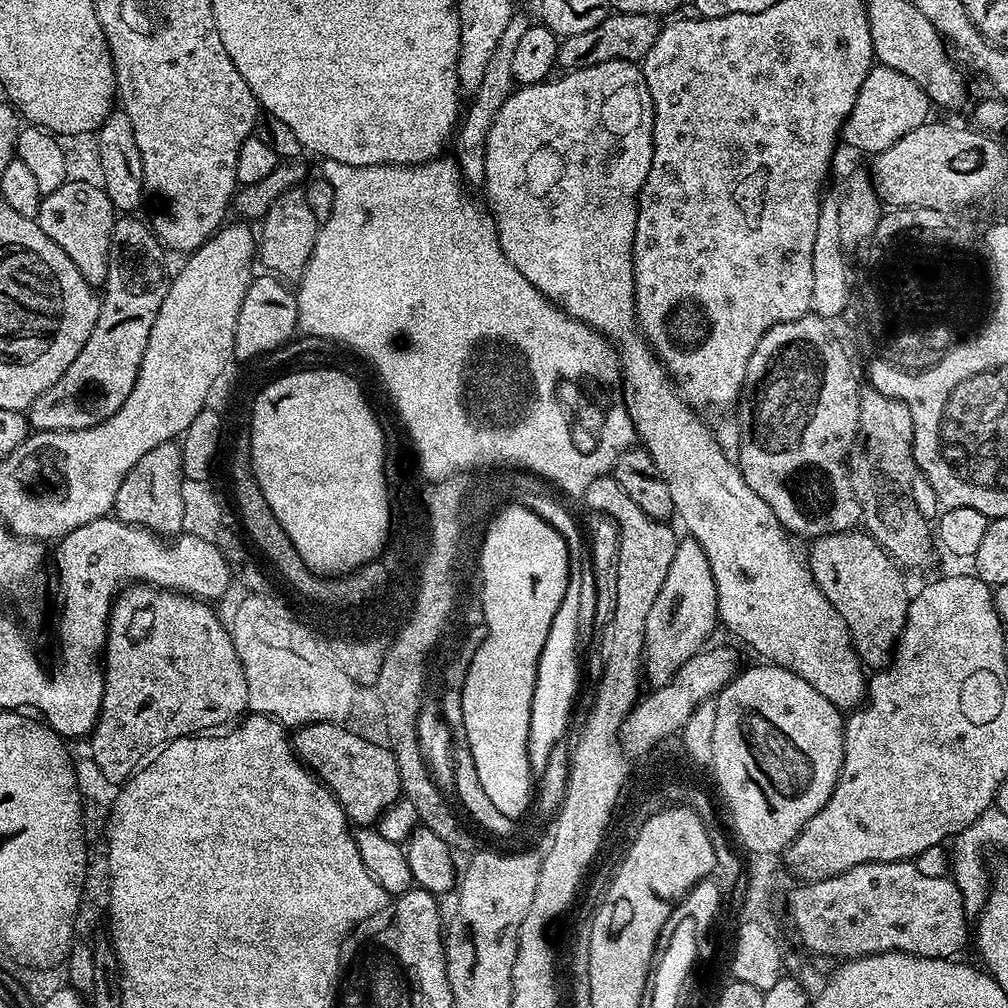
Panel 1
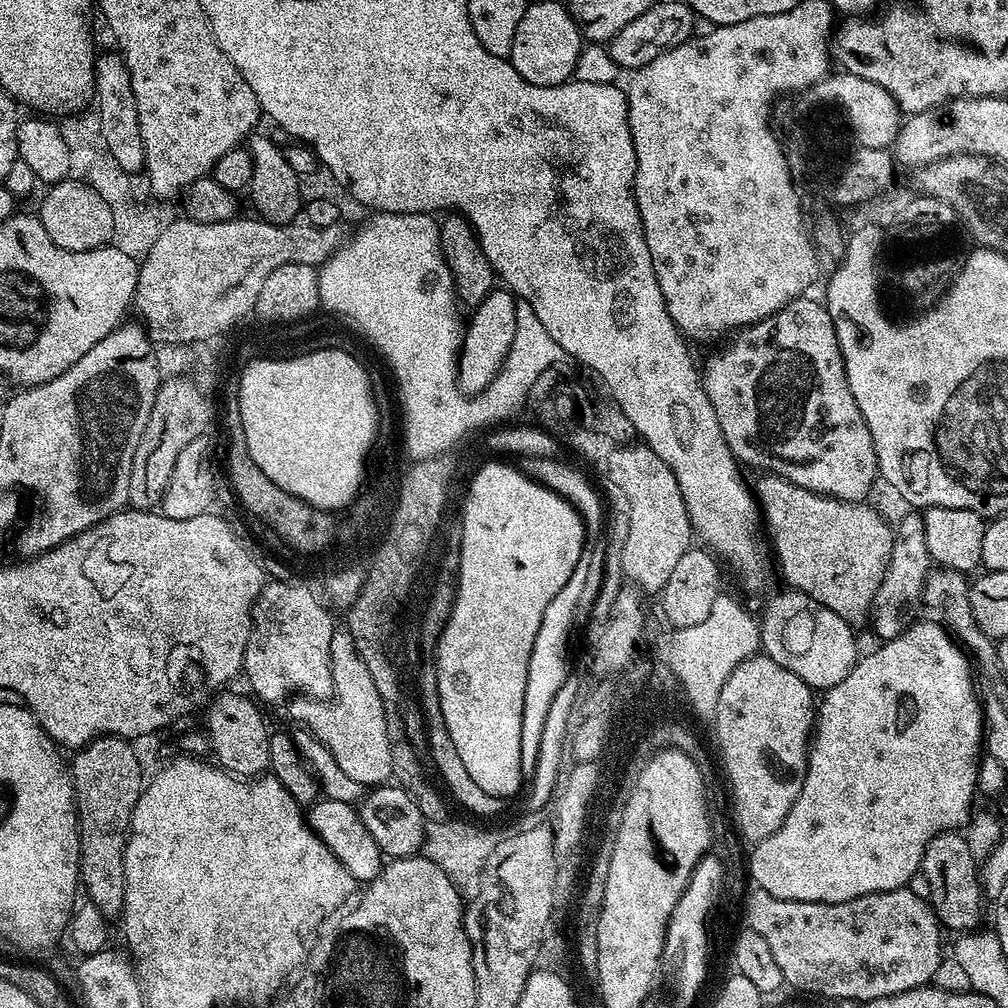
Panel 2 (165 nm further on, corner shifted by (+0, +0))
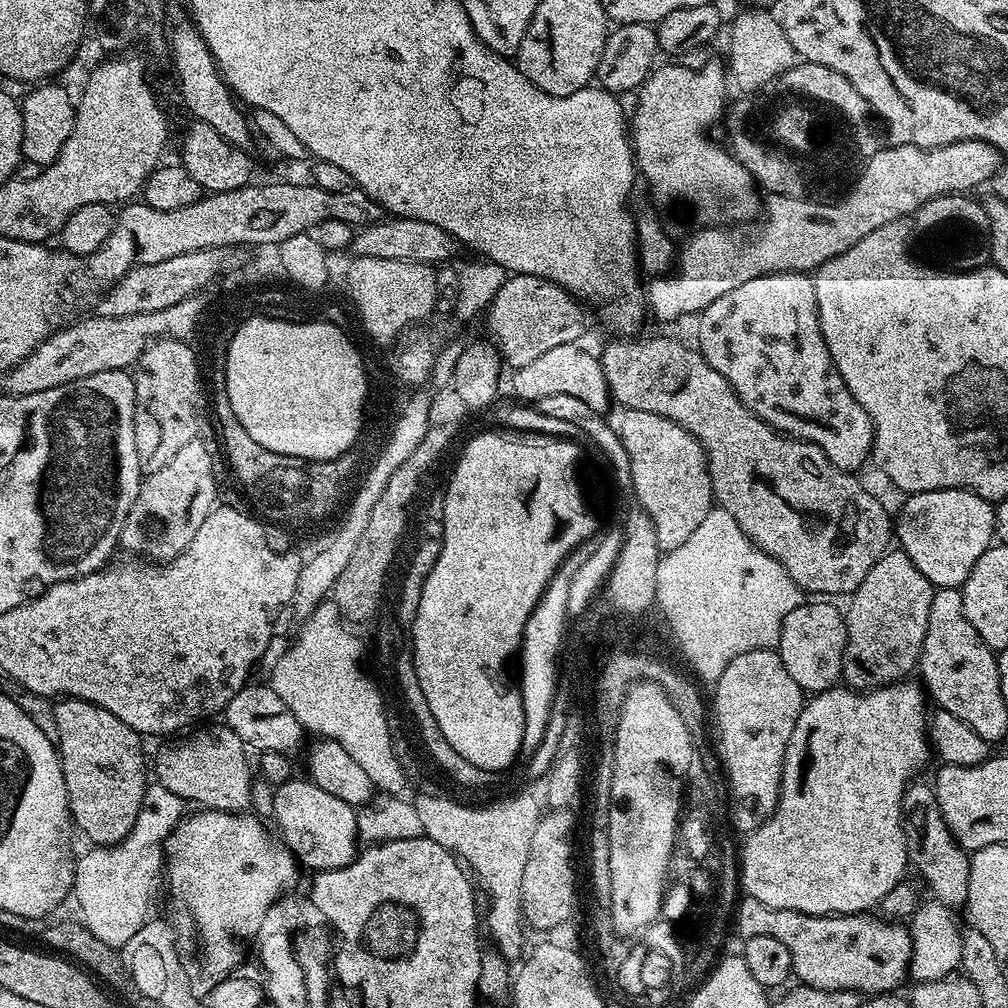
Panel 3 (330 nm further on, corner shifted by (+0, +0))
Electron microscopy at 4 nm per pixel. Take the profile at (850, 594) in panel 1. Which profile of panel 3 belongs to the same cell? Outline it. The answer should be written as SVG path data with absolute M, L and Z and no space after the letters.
M652 336L649 340L640 339L616 338L613 344L605 346L604 353L602 351L599 353L598 359L602 366L602 374L606 374L608 390L612 394L613 401L622 408L646 410L647 412L653 412L659 416L670 418L670 422L678 422L678 426L682 426L690 434L694 434L694 438L699 440L708 457L708 473L712 479L712 495L715 503L732 515L734 522L738 522L738 526L742 526L744 533L763 552L770 554L784 567L786 574L790 574L790 578L794 578L794 582L801 590L805 593L821 592L824 595L821 597L824 598L836 598L832 596L844 595L844 597L847 597L853 593L862 580L866 578L867 572L871 570L876 560L882 559L885 552L889 551L890 545L893 543L894 520L890 512L888 516L886 504L880 501L874 494L867 493L853 473L843 472L842 469L835 468L830 462L830 458L826 458L826 454L822 454L822 450L818 450L818 446L814 446L805 440L795 440L793 436L785 436L773 430L766 422L762 422L762 418L755 416L740 401L738 394L734 394L730 382L726 378L722 378L722 374L718 374L718 370L714 370L714 366L710 366L710 362L706 362L706 358L695 347L687 348L682 341L671 340L668 336Z

